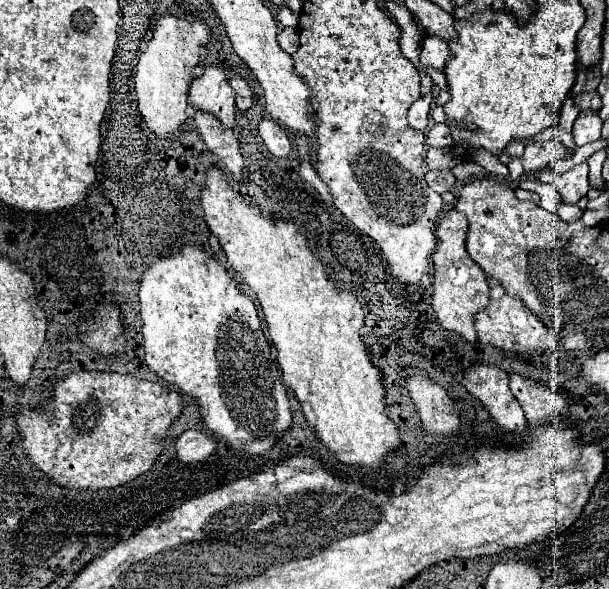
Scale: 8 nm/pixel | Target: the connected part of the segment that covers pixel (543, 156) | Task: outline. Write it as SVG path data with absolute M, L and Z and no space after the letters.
M550 139L550 141L528 141L526 143L526 151L522 155L524 161L524 171L534 173L540 167L556 161L556 159L566 159L568 157L568 149L558 141L558 139Z

